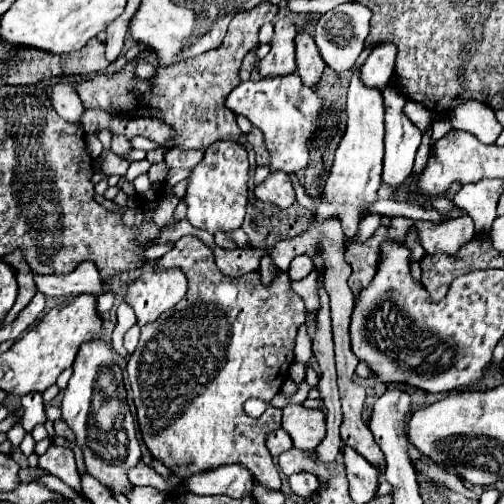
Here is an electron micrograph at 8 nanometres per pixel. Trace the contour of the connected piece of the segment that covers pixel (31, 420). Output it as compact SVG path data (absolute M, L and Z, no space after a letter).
M29 393L27 397L21 397L21 405L25 409L21 425L25 431L31 431L35 425L45 423L45 403L41 393Z

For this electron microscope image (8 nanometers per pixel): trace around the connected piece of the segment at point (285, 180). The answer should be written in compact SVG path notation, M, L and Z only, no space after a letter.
M269 173L269 177L265 181L255 185L253 193L259 201L275 203L281 209L287 209L295 201L293 185L291 185L287 173Z

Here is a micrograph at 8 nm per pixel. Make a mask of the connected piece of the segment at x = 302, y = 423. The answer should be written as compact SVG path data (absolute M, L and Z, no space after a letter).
M289 403L283 407L283 429L291 435L297 449L315 449L325 437L325 415L321 409L309 409L305 405Z

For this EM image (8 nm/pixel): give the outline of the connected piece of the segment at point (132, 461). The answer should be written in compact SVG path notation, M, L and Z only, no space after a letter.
M93 339L81 345L73 363L73 375L63 391L61 411L63 421L75 433L75 445L83 451L87 473L99 479L109 491L127 495L133 489L127 471L141 461L141 447L127 405L121 367L103 339Z

